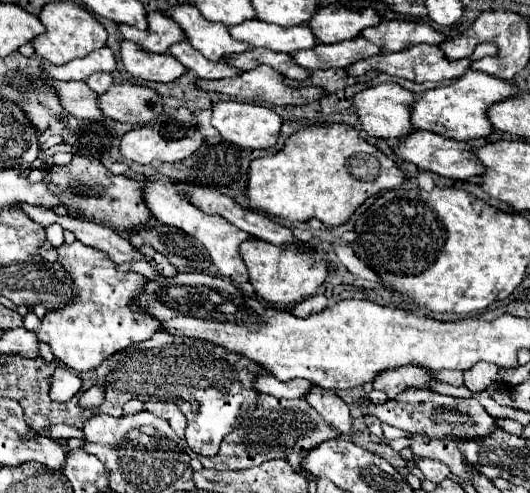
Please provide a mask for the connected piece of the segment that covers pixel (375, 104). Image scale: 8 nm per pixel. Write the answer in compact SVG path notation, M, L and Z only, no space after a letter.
M382 83L382 85L360 91L354 97L354 107L358 111L362 129L368 135L380 137L380 139L400 139L412 131L410 115L412 115L414 101L416 101L416 95L412 91L406 91L404 87L400 87L396 83Z

